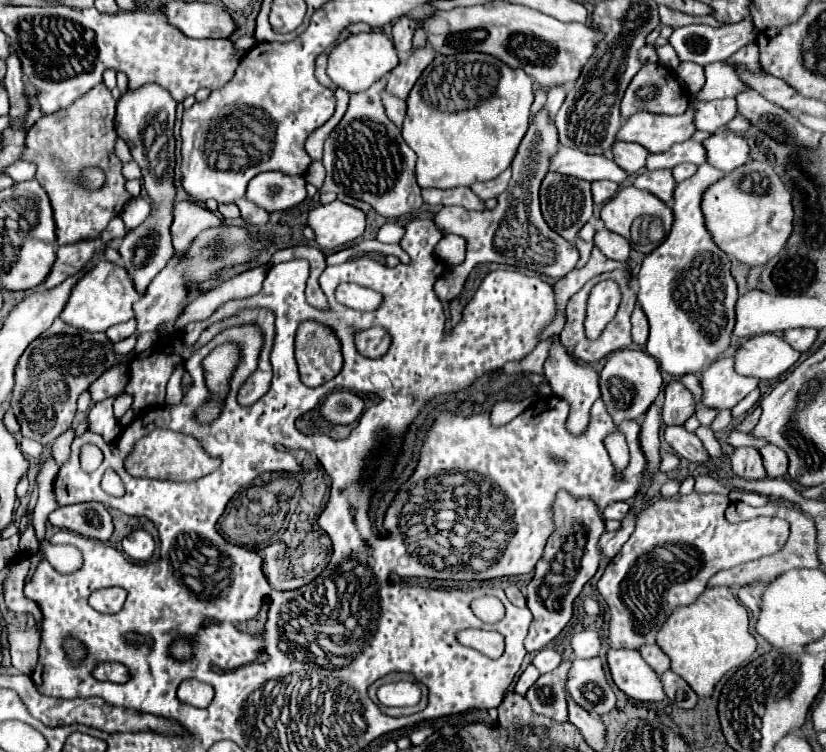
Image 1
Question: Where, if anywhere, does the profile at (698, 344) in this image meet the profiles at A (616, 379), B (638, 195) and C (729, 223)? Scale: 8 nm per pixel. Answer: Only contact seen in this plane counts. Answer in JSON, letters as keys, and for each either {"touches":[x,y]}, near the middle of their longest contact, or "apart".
{"A":{"touches":[653,358]},"B":{"touches":[672,219]},"C":{"touches":[703,220]}}

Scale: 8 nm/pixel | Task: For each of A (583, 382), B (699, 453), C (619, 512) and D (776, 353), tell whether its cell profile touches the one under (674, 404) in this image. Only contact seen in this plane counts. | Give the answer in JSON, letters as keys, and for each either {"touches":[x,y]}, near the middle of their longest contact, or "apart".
{"A":"apart","B":{"touches":[674,425]},"C":"apart","D":"apart"}

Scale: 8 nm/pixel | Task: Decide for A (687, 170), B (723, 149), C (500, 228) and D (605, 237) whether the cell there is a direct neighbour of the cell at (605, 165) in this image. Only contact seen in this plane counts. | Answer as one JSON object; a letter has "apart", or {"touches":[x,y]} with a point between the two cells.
{"A":"apart","B":"apart","C":{"touches":[551,157]},"D":"apart"}

